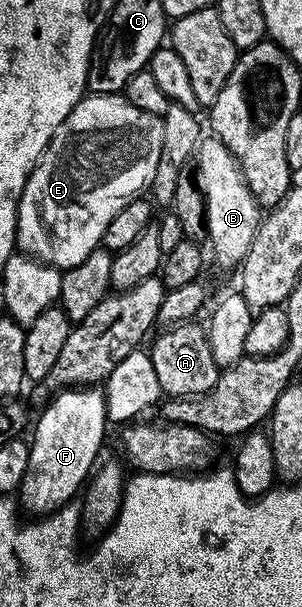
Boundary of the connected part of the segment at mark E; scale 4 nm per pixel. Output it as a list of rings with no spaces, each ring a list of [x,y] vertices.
[[[123,93],[92,94],[81,98],[48,141],[40,161],[26,180],[16,213],[16,246],[23,253],[66,271],[82,264],[104,241],[106,224],[126,208],[133,198],[151,187],[162,156],[164,124],[161,115],[134,108]]]

